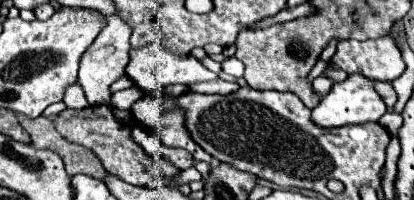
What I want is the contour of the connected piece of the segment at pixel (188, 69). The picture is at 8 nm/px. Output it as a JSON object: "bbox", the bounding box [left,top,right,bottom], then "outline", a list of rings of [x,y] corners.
{"bbox":[127,45,219,93],"outline":[[[149,45],[149,47],[143,47],[143,49],[131,49],[131,61],[127,65],[127,75],[133,79],[133,83],[139,89],[145,89],[147,93],[157,93],[161,87],[173,85],[173,83],[191,85],[191,83],[217,81],[219,79],[217,73],[209,71],[207,67],[203,67],[203,63],[197,61],[193,55],[175,57],[165,47],[159,47],[159,45]]]}

